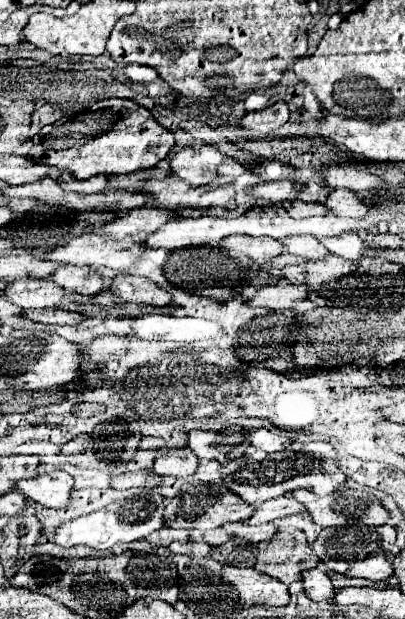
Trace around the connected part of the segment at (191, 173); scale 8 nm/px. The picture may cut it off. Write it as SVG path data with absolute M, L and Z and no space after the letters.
M212 144L186 146L170 158L170 170L184 182L192 186L202 186L220 178L216 168L224 160L228 160L228 156L222 154L218 146Z

